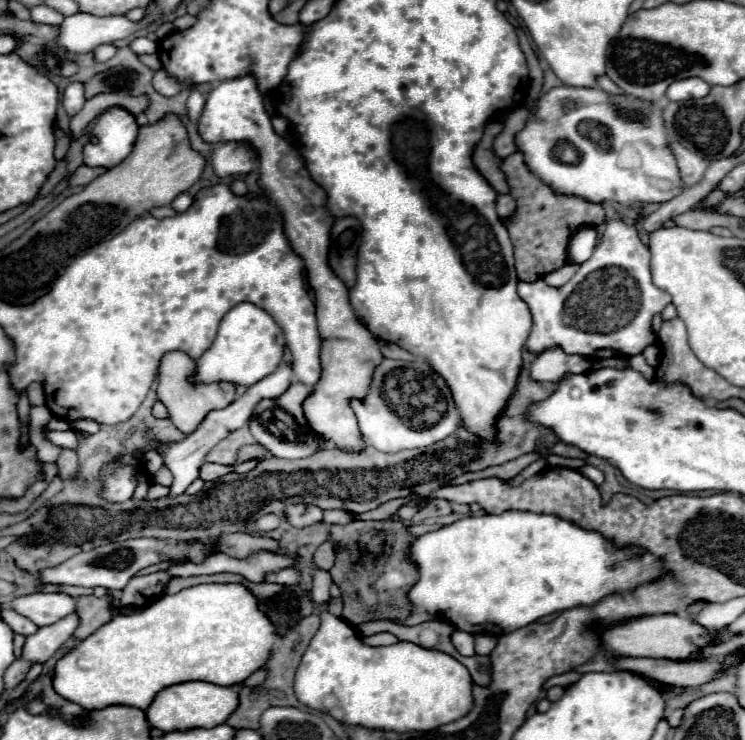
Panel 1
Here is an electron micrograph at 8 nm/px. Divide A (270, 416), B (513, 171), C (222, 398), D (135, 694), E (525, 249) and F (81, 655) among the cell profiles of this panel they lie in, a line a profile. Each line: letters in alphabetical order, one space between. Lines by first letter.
A
B E
C
D F

